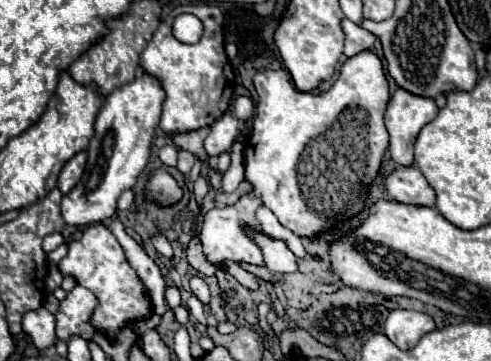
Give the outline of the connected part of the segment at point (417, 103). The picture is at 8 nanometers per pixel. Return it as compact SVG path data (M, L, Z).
M401 87L391 95L385 113L385 125L391 135L391 157L397 165L413 163L413 143L421 127L437 117L437 105L433 99L421 95L409 95Z

